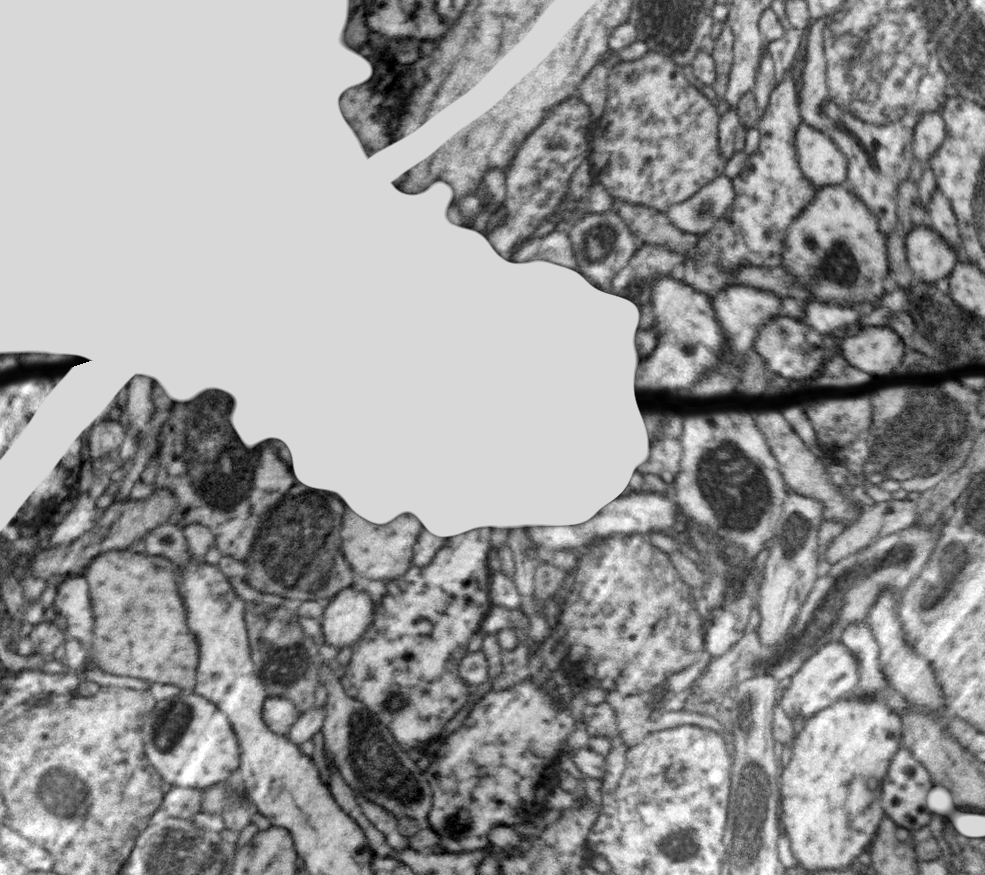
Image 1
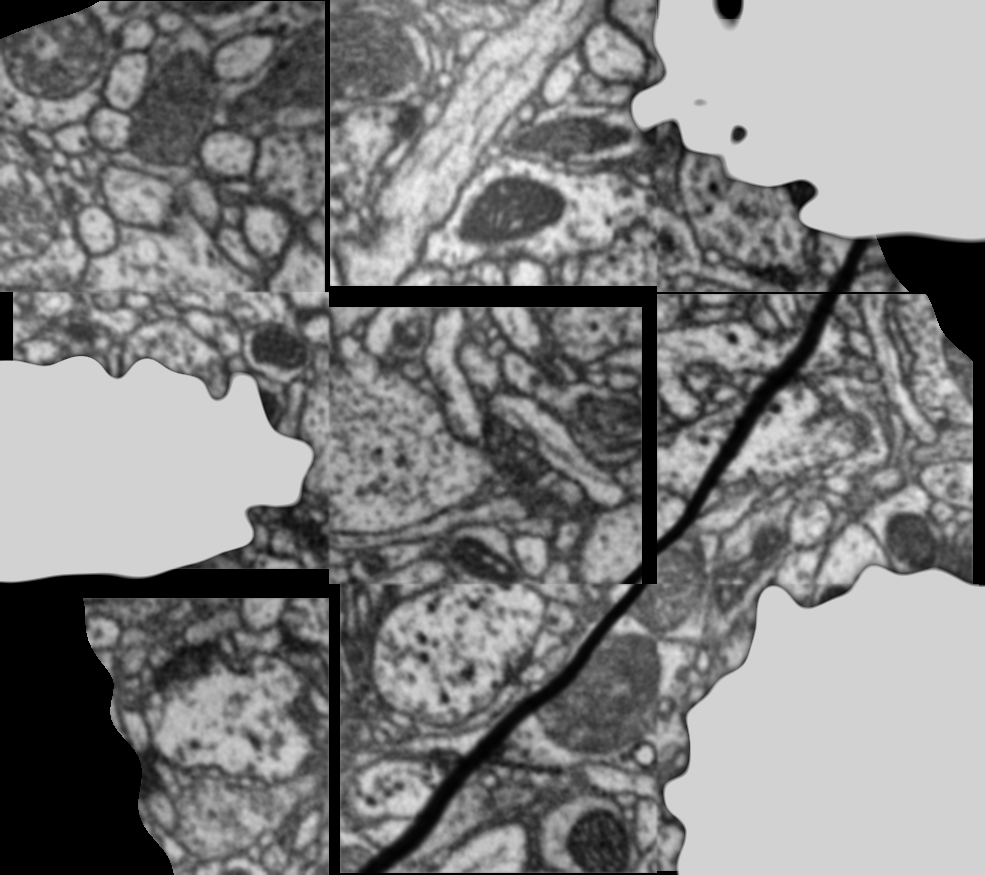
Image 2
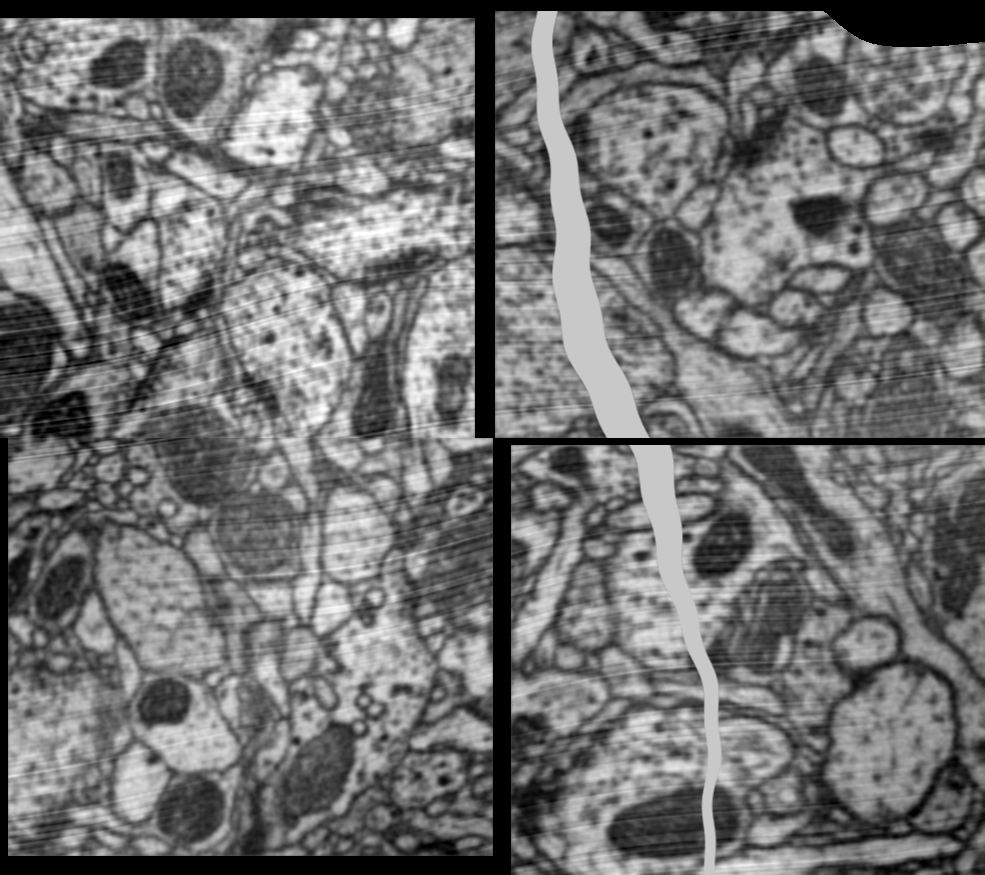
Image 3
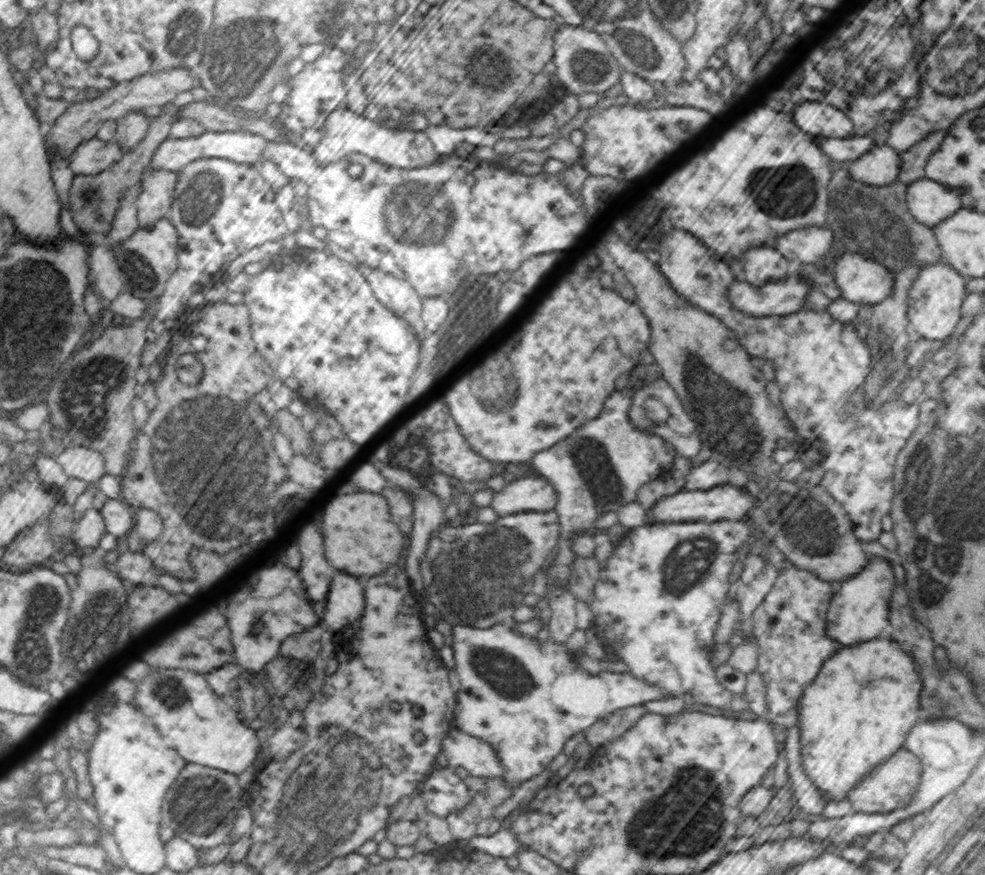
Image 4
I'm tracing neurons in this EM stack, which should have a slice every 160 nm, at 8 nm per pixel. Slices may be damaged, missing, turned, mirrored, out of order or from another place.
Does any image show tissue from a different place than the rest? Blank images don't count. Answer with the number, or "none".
none

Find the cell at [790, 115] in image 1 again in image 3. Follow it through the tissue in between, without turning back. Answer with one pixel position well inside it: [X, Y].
[791, 206]

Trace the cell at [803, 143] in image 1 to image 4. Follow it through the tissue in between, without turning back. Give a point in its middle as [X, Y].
[817, 120]

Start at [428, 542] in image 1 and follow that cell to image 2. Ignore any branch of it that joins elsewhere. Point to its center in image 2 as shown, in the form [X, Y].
[517, 410]

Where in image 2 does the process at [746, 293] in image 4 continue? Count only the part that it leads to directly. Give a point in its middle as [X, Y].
[303, 291]

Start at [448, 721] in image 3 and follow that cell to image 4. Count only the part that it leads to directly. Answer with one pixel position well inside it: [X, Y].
[478, 757]

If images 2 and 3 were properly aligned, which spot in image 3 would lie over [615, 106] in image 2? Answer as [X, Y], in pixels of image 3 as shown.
[799, 643]

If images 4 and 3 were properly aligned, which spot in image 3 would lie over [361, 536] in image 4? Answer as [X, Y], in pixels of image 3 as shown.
[357, 543]

